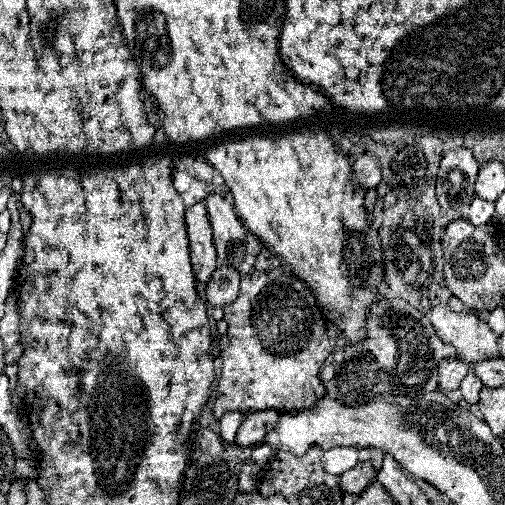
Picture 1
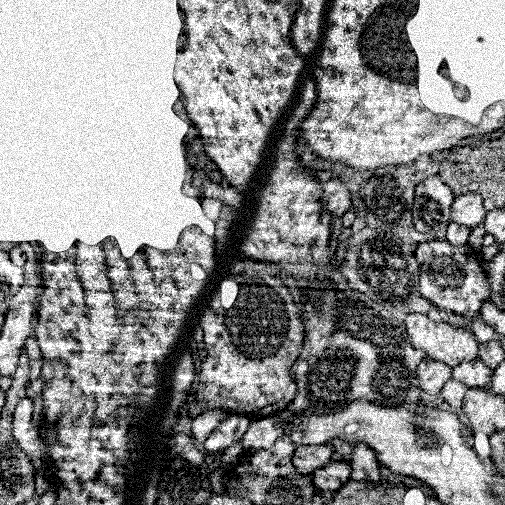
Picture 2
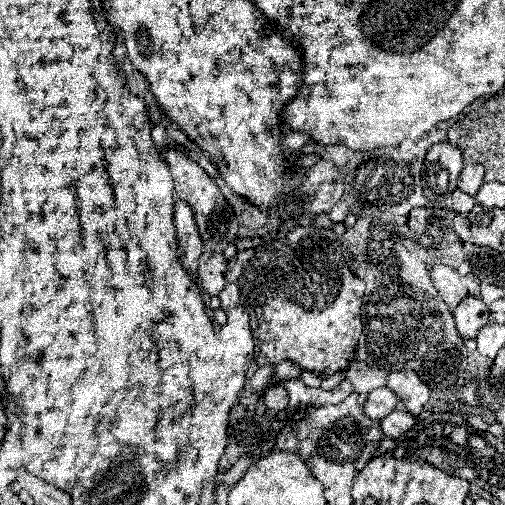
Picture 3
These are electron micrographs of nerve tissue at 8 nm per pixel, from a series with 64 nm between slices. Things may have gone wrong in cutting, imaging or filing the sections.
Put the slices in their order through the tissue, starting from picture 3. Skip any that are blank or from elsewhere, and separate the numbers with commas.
3, 2, 1

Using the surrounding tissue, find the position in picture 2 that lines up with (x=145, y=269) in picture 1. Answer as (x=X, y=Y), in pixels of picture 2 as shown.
(x=169, y=296)

